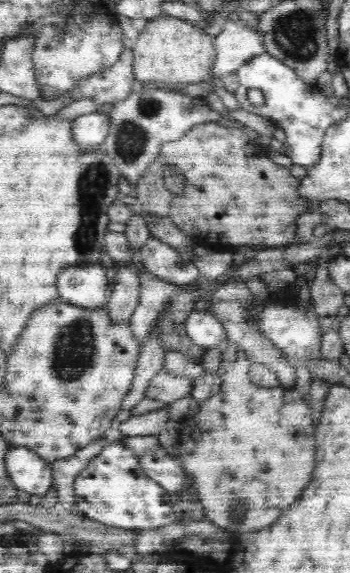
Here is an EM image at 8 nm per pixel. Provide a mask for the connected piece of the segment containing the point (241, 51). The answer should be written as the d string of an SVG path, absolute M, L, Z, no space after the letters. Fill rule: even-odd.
M238 20L225 22L223 30L214 38L217 56L211 69L212 76L235 74L250 59L266 53L262 34Z

